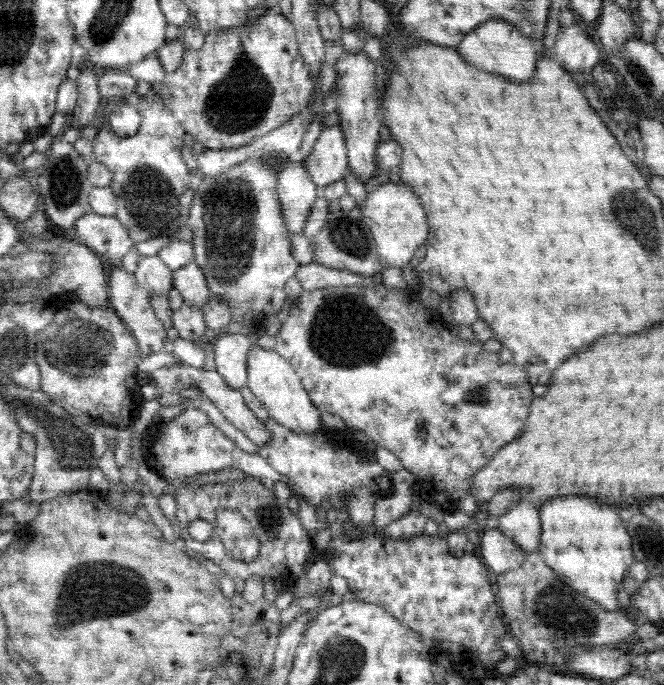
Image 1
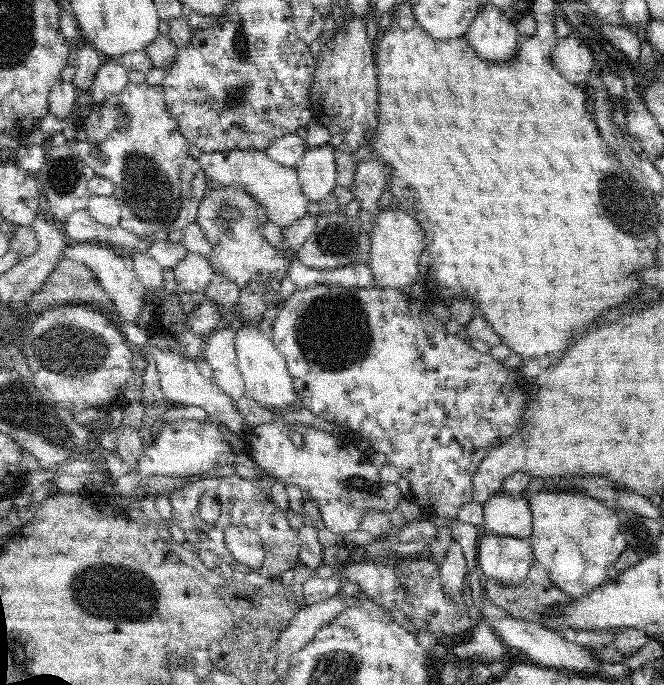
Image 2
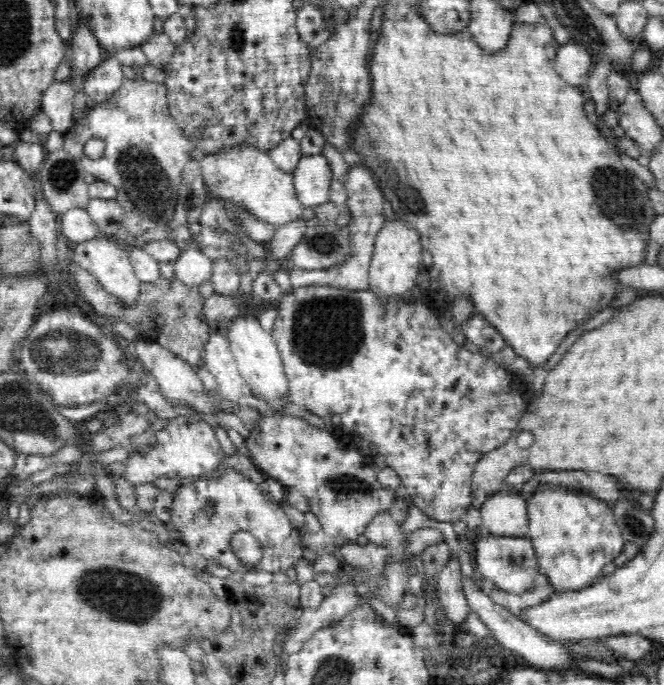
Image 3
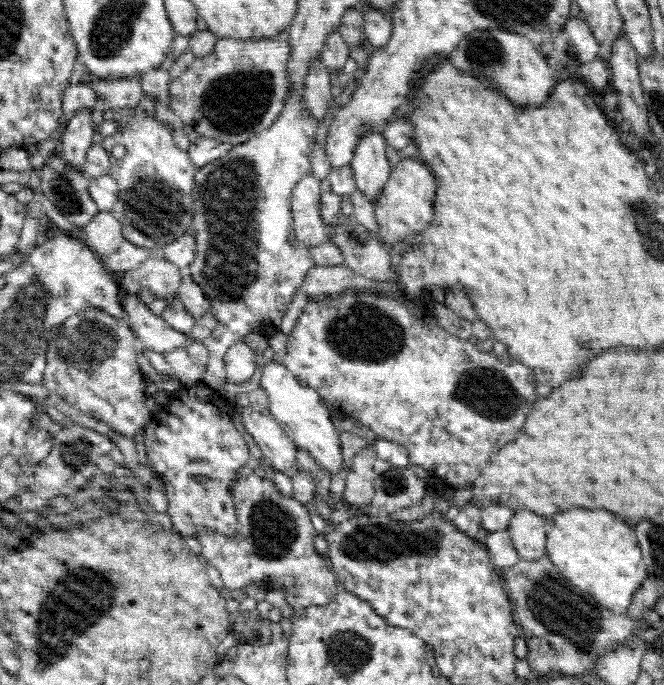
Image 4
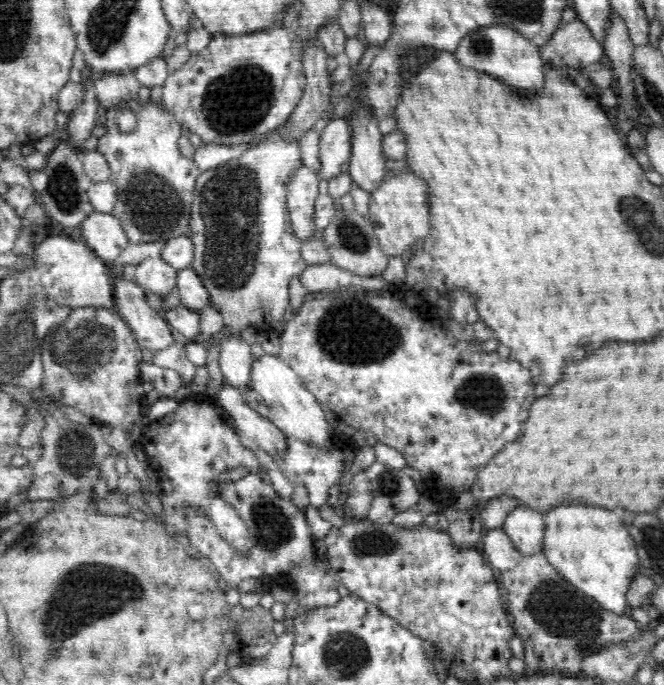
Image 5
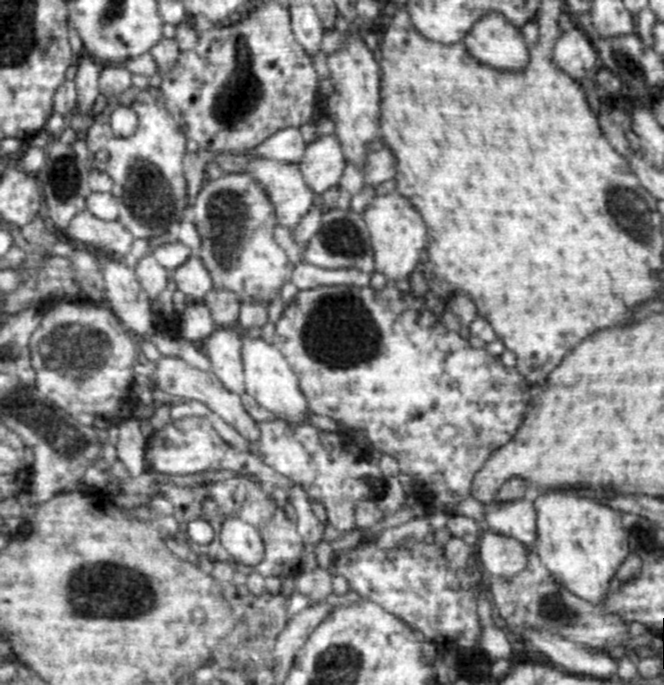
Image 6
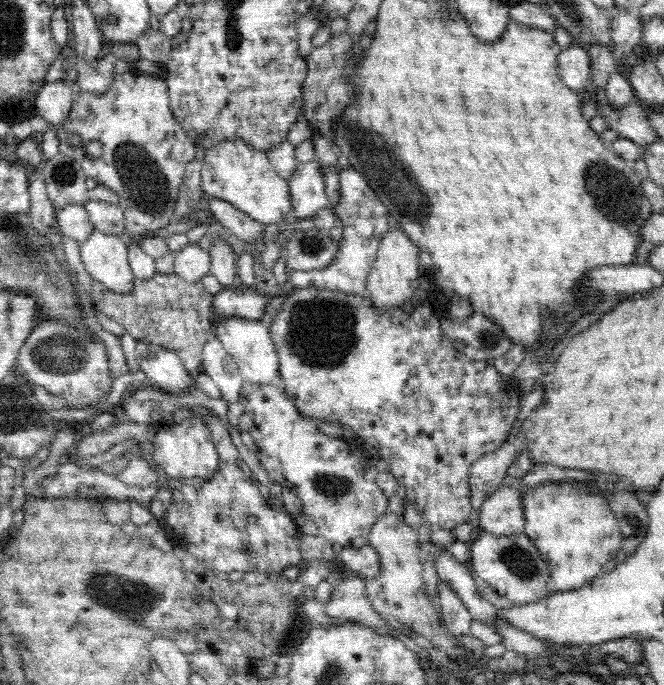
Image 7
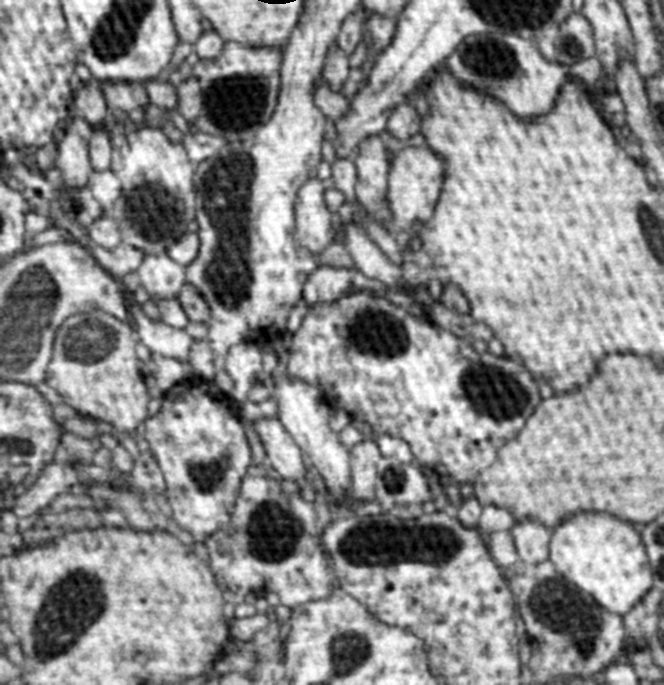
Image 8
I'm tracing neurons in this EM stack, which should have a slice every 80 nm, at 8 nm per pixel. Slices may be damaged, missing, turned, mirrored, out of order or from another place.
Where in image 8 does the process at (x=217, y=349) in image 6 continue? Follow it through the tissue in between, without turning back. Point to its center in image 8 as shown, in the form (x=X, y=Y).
(x=244, y=360)

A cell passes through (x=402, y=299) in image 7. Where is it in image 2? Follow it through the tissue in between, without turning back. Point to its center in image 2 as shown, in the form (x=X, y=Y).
(x=397, y=241)

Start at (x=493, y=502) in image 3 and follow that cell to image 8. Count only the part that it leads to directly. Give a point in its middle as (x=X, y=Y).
(x=533, y=540)

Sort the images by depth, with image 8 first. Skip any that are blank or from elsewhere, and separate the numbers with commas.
8, 4, 5, 1, 6, 2, 3, 7

